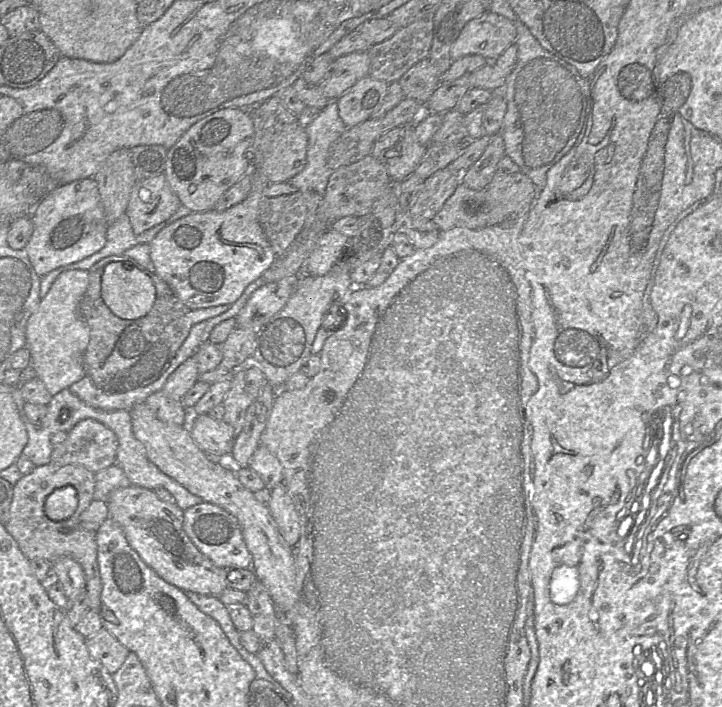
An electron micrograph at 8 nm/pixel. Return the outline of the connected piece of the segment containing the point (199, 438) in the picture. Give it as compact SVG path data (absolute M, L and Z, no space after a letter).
M201 414L189 430L201 450L210 450L219 456L229 456L234 443L234 428L223 420Z

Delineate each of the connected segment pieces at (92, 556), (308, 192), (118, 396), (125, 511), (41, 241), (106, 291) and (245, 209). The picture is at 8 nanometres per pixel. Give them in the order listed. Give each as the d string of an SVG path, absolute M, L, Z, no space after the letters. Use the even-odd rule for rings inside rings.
M49 463L37 466L13 486L12 501L4 526L29 560L42 559L52 564L61 557L70 557L77 561L85 574L89 609L98 611L102 583L97 562L96 532L88 531L80 525L80 515L94 500L95 482L95 473L81 465ZM67 485L73 486L77 491L78 506L70 518L62 521L50 520L44 512L46 498L55 489Z
M337 100L329 101L316 119L303 126L305 126L305 131L308 136L306 166L288 182L280 183L289 183L302 193L307 207L307 215L303 228L309 231L316 220L316 213L324 197L329 177L334 172L327 165L330 146L345 131L346 126L339 116Z
M87 375L68 389L89 406L105 411L130 410L154 393L153 385L150 384L124 393L106 393L96 387Z
M130 485L114 490L107 502L108 518L118 524L129 543L140 558L153 569L164 581L182 591L191 591L203 595L218 597L227 588L226 569L216 566L205 556L188 537L183 529L183 510L175 503L169 504L160 500L151 489Z
M94 178L58 185L34 207L31 219L33 233L24 249L40 277L91 256L105 245L108 225Z
M111 262L102 275L101 296L116 316L133 320L150 311L156 290L151 278L133 263Z
M251 169L249 173L251 191L244 201L224 211L192 212L166 225L149 243L150 256L156 273L191 310L233 304L245 288L258 279L277 258L258 220L262 194L272 183L261 171Z

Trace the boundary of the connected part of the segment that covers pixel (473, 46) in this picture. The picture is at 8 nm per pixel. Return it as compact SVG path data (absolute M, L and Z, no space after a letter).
M488 10L465 25L450 54L452 61L468 55L480 55L493 62L515 43L514 22Z

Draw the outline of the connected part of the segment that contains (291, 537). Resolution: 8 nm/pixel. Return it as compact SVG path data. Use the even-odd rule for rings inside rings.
M283 483L270 490L268 509L284 540L293 547L299 538L298 515Z

